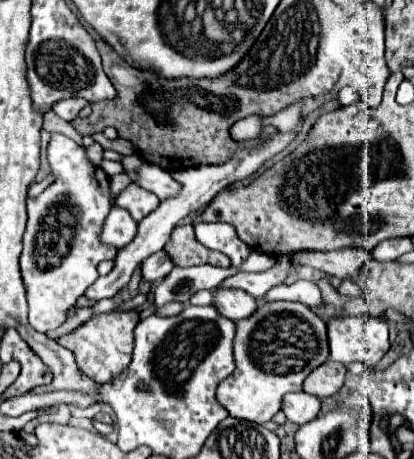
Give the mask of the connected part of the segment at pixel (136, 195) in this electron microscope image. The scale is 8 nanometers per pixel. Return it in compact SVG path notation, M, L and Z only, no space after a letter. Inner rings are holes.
M129 184L115 200L117 206L125 208L131 212L133 220L143 220L143 216L151 214L157 206L159 206L159 198L143 188L139 188L137 184Z

